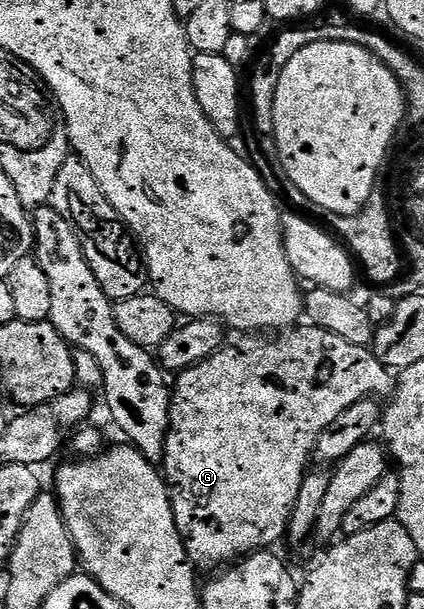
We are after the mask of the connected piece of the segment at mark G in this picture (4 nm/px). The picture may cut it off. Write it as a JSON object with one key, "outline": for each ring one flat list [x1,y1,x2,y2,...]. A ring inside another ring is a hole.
{"outline":[[305,326,286,329,272,337,253,337,250,338,253,339,250,343,245,343,242,347,226,346,216,351,211,358,204,359,194,367,180,372,176,376,177,384,175,382,172,384,169,401,169,433,165,438,163,475,170,486,169,500,173,502,175,525,179,529,190,559,202,572,203,570,216,572,226,565,236,564,246,555,272,548,274,546,272,543,277,543,280,539,284,540,289,530,289,518,295,509,295,501,299,497,299,489,310,470,309,459,311,463,311,456,316,452,319,437,327,429,327,425,331,425,331,421,335,421,343,412,351,409,351,405,370,397,382,397,381,395,385,394,388,396,394,390,394,376,390,369,373,355,370,348,351,345,351,341,343,341,343,337,322,327]]}

